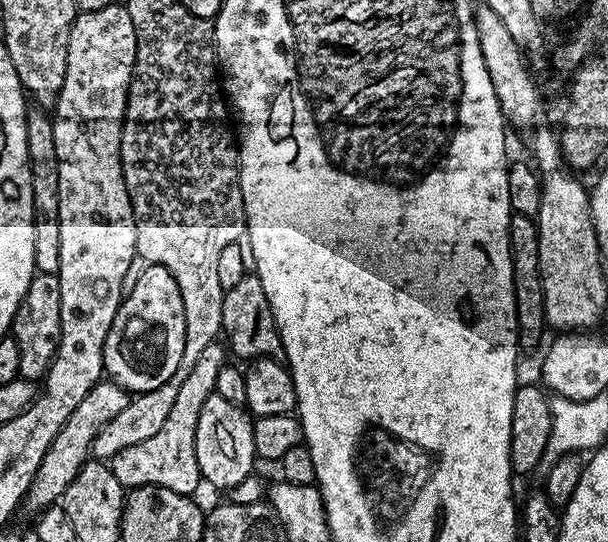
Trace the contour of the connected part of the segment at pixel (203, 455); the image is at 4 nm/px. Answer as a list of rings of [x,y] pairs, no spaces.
[[[215,394],[203,402],[203,410],[199,410],[199,426],[195,426],[195,458],[199,462],[202,481],[213,488],[237,488],[253,472],[255,457],[253,455],[253,420],[250,413],[242,405],[227,402],[227,398],[219,398]]]

